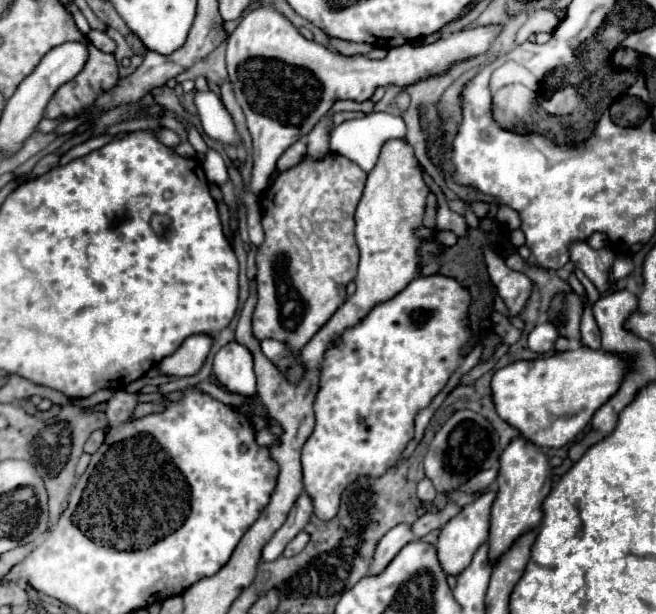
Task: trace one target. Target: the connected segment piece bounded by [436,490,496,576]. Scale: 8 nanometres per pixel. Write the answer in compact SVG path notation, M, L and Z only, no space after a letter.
M488 490L484 494L480 494L474 502L466 504L440 532L438 536L438 544L436 544L436 550L438 550L438 560L444 568L446 574L454 574L458 576L472 560L476 548L480 548L480 544L484 544L488 540L488 524L490 524L490 508L492 508L492 502L496 498L496 492L494 490Z

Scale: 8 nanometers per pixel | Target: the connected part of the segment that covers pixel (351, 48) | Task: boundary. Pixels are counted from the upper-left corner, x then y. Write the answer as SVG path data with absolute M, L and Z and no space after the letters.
M330 38L330 46L334 46L344 56L368 54L374 47L372 44L356 44L356 42L346 42L346 40L336 40L336 38Z

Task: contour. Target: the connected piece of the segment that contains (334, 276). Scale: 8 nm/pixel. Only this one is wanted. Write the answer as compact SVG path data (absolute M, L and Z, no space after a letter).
M328 154L320 160L304 158L294 168L276 176L272 186L260 196L264 210L262 228L264 244L258 248L258 304L252 316L252 334L260 342L274 338L288 342L292 350L302 350L308 340L332 318L336 308L346 298L346 284L356 278L358 268L358 246L354 240L354 210L362 198L366 184L366 172L340 156Z

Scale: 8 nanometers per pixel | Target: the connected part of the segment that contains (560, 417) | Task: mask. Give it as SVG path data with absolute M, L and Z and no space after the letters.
M580 346L578 350L568 350L568 352L562 352L556 356L536 358L530 362L514 362L514 364L498 370L492 378L492 396L494 396L496 412L500 414L500 418L504 418L514 428L518 428L526 440L530 440L538 446L544 446L544 448L546 446L562 448L562 446L574 442L574 438L590 422L596 408L600 408L600 404L604 404L604 400L608 400L620 388L624 372L626 372L626 366L620 356Z

